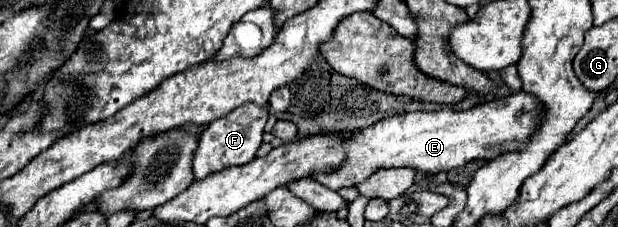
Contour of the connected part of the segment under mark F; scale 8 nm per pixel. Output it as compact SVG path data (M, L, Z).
M241 105L239 109L231 111L227 117L215 119L211 125L207 125L207 133L199 137L197 151L193 155L193 175L195 179L205 179L211 173L217 173L231 165L245 165L255 159L255 153L261 145L263 127L269 113L265 107L257 105Z

